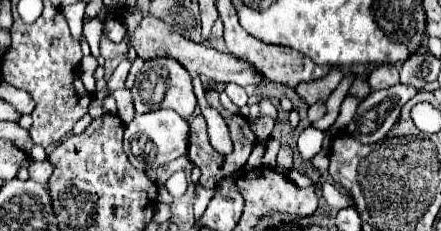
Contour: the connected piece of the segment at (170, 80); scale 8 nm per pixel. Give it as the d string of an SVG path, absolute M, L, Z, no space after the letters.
M152 58L144 62L142 72L136 76L136 86L132 88L132 98L138 114L152 112L162 108L172 108L176 110L182 118L188 118L194 114L196 108L196 96L192 92L192 78L188 70L174 58Z

